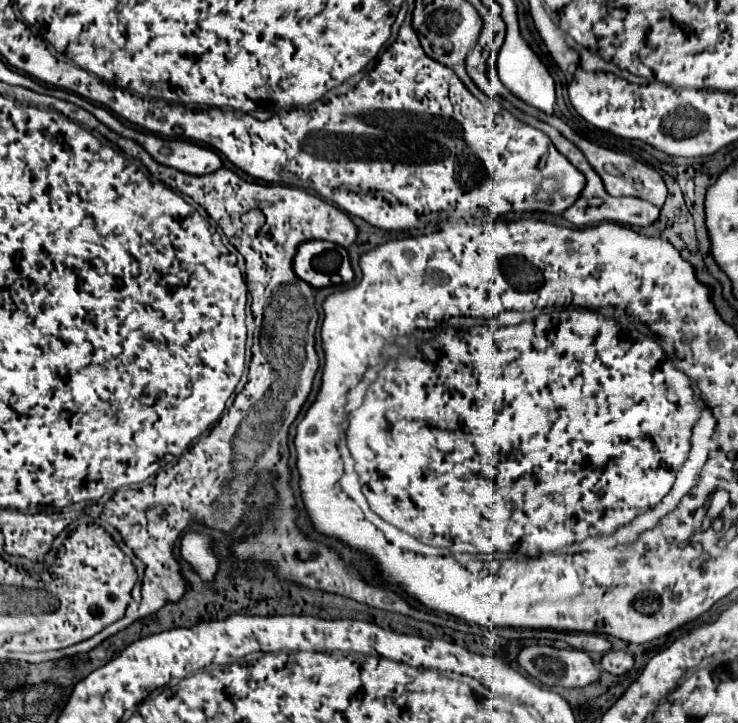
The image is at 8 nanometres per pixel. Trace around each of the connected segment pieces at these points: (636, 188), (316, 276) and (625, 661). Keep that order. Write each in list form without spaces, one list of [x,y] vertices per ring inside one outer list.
[[[504,91],[504,95],[502,95],[504,99],[510,99],[512,101],[512,105],[514,107],[518,107],[520,111],[524,111],[524,113],[528,113],[528,115],[534,115],[536,119],[540,119],[540,121],[544,121],[544,123],[548,123],[548,125],[552,125],[552,127],[556,127],[568,141],[572,141],[582,153],[584,153],[584,157],[588,159],[588,163],[598,171],[598,175],[602,177],[602,181],[604,181],[604,187],[606,187],[606,191],[610,193],[610,195],[614,195],[614,197],[622,197],[622,195],[630,195],[630,197],[640,197],[640,199],[646,199],[646,201],[650,201],[650,203],[654,203],[656,207],[662,207],[664,205],[664,199],[666,199],[666,185],[664,185],[664,179],[660,177],[660,173],[658,171],[654,171],[652,167],[648,167],[648,165],[644,165],[644,163],[638,163],[638,161],[634,161],[630,155],[624,155],[624,153],[618,153],[618,151],[612,151],[612,149],[606,149],[606,147],[598,147],[598,145],[594,145],[594,143],[590,143],[590,141],[586,141],[586,139],[582,139],[580,135],[576,135],[562,119],[558,119],[558,117],[550,117],[550,115],[544,115],[542,111],[538,111],[538,109],[534,109],[534,107],[530,107],[530,105],[526,105],[526,103],[522,103],[522,101],[518,101],[516,97],[512,97],[512,95],[508,95],[508,91]]]
[[[304,241],[294,257],[294,273],[312,287],[326,287],[332,283],[332,275],[338,275],[342,283],[352,281],[354,273],[344,247],[332,241]]]
[[[608,651],[600,661],[600,667],[612,675],[624,675],[632,669],[632,665],[632,653],[628,651]]]

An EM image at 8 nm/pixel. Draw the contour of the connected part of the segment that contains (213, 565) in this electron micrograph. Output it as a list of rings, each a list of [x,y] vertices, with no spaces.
[[[184,533],[180,545],[182,559],[186,559],[196,573],[204,581],[212,581],[214,573],[218,571],[218,559],[210,551],[210,539],[200,533]]]

